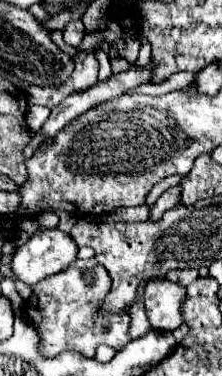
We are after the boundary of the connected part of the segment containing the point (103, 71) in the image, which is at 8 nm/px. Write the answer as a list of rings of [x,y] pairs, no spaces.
[[[98,50],[95,51],[95,56],[99,62],[99,73],[98,73],[98,79],[100,81],[104,81],[108,79],[108,76],[111,76],[112,74],[112,66],[110,66],[110,58],[104,50]]]

